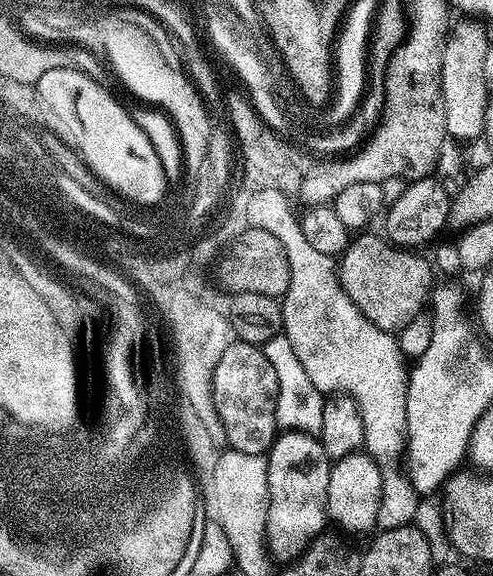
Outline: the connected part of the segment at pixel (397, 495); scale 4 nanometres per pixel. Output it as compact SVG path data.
M286 208L280 216L280 223L286 228L286 244L283 246L287 254L288 266L291 268L291 281L285 296L281 297L282 332L292 344L300 363L308 374L309 381L323 394L341 394L350 396L360 406L360 418L364 422L364 448L382 470L383 494L380 502L377 527L385 530L404 526L413 521L418 509L419 495L410 485L409 479L400 467L406 451L406 382L408 368L404 363L401 348L395 333L380 330L344 294L342 283L338 280L338 266L335 257L320 254L304 239L301 219L290 208Z

